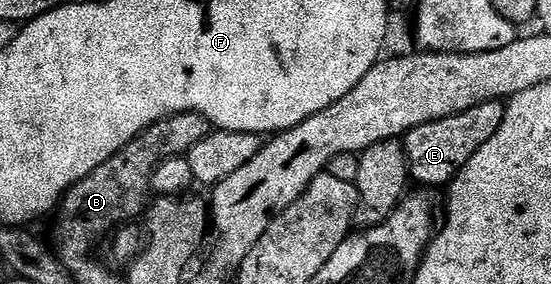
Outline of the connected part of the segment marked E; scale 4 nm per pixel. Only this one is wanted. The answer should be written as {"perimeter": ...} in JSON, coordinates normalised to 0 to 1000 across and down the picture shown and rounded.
{"perimeter":[[[895,349],[884,363],[864,370],[838,405],[806,412],[799,426],[784,426],[748,454],[733,482],[737,521],[737,577],[744,588],[744,627],[753,648],[768,644],[773,658],[808,662],[819,630],[826,630],[831,602],[855,553],[907,454],[907,426],[918,408],[918,363]]]}

